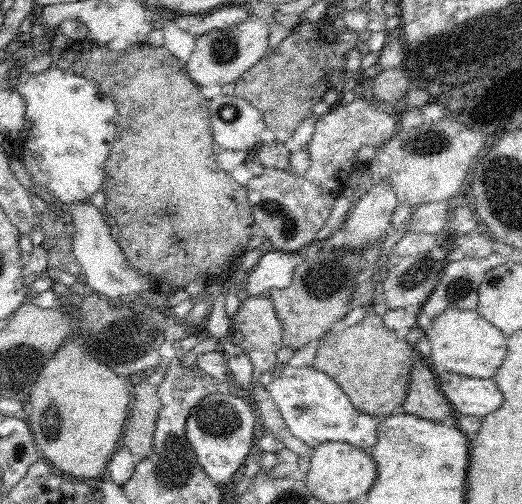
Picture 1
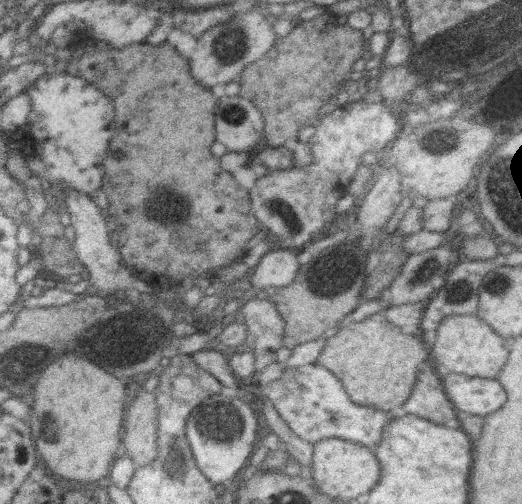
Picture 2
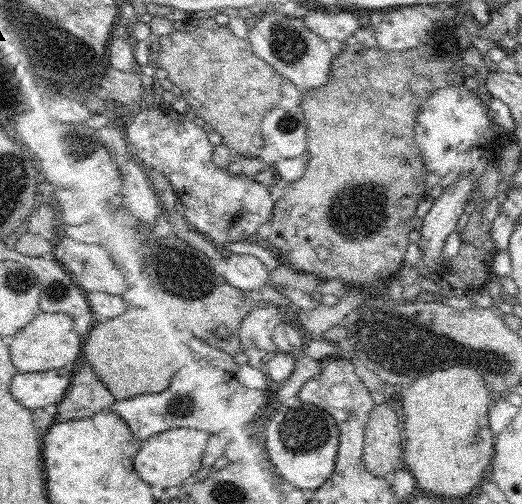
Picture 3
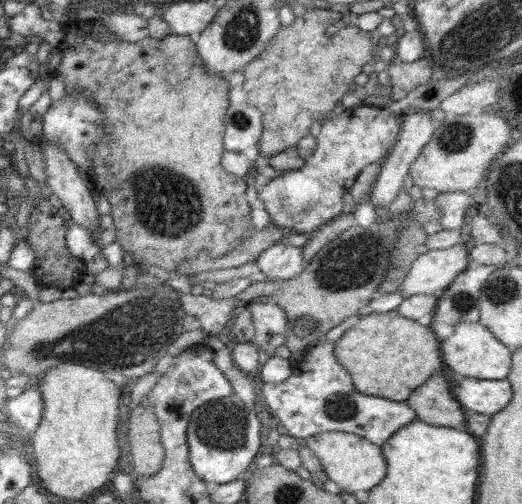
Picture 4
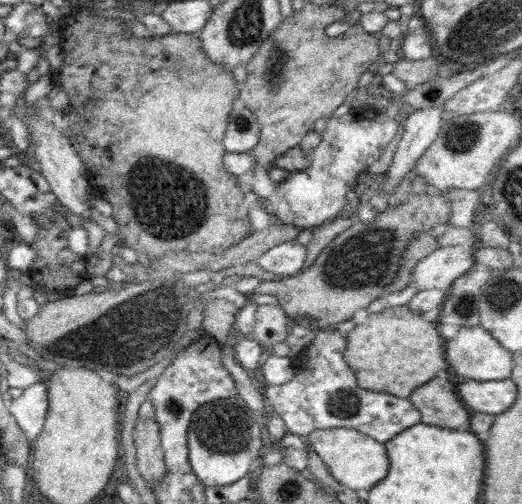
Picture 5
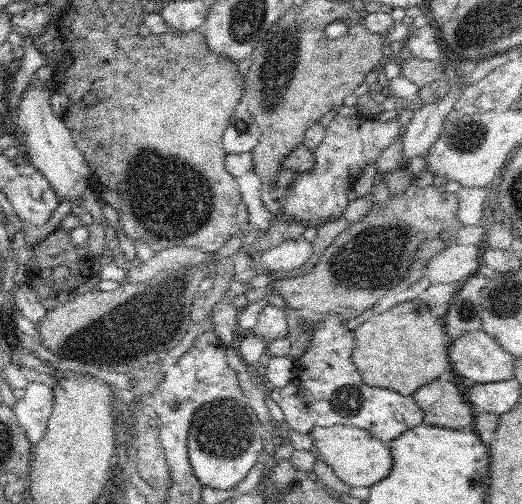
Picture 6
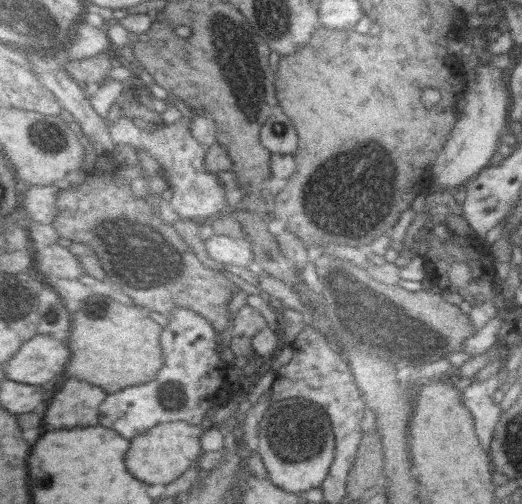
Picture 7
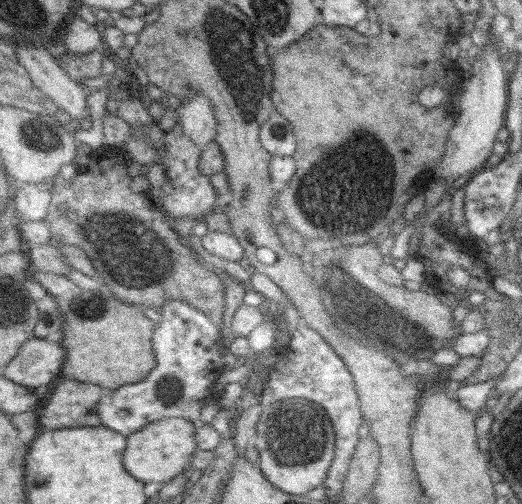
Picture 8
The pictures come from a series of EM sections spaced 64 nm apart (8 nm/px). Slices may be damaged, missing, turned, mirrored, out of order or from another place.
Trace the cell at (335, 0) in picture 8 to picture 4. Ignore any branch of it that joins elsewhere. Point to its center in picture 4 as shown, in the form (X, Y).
(185, 19)

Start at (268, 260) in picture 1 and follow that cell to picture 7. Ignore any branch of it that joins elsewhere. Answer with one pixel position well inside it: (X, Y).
(222, 249)

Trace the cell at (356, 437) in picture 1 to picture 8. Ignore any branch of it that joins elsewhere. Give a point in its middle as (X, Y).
(187, 346)

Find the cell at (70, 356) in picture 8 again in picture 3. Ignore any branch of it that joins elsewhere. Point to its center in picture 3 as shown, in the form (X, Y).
(134, 355)

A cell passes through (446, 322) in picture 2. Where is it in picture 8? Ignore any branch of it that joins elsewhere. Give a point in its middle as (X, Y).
(39, 361)

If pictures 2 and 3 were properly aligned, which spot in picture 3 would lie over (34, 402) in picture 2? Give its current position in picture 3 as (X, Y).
(491, 408)

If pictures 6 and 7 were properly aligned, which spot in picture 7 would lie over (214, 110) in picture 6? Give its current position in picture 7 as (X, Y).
(307, 110)

